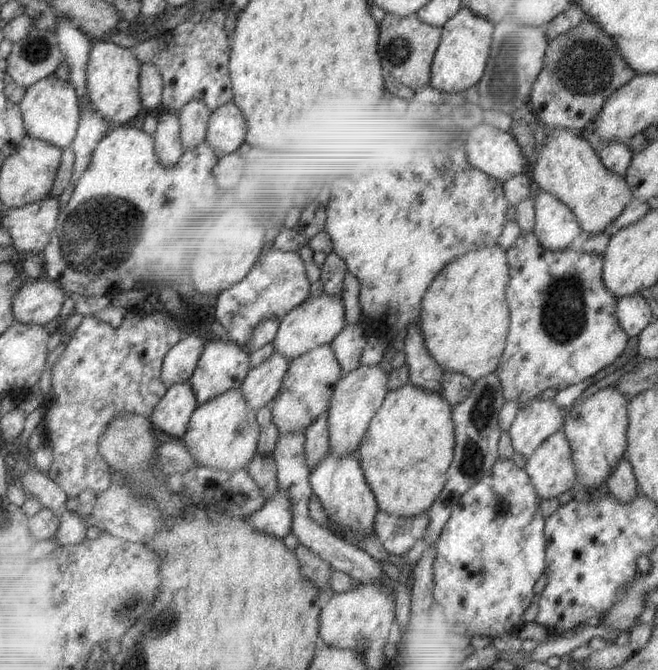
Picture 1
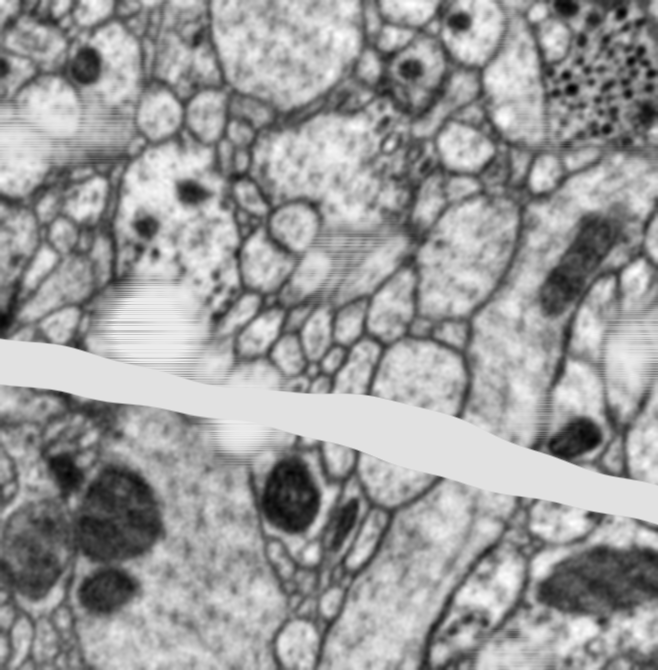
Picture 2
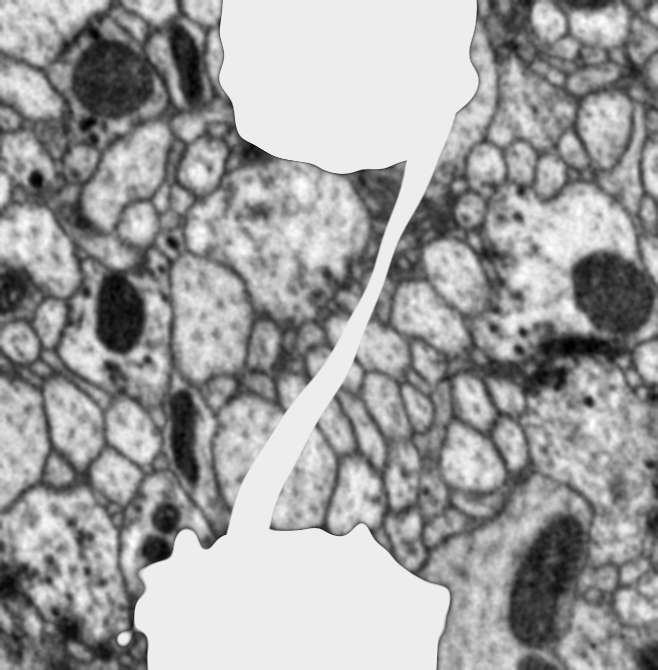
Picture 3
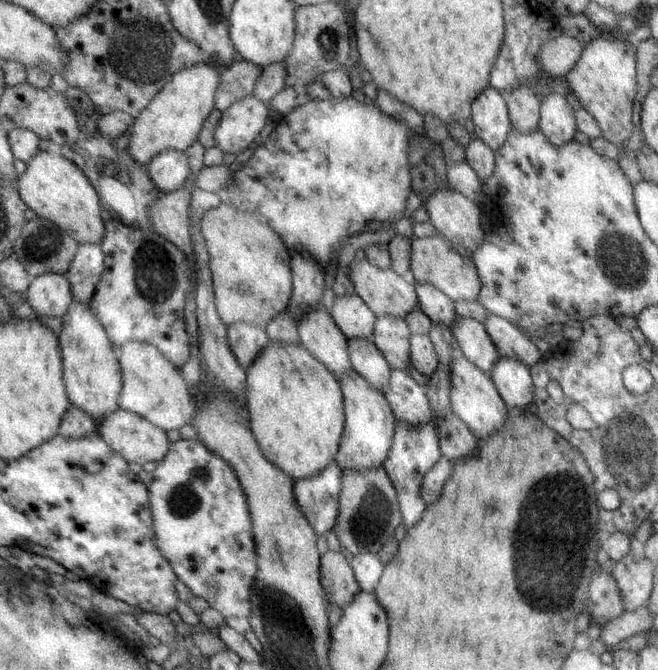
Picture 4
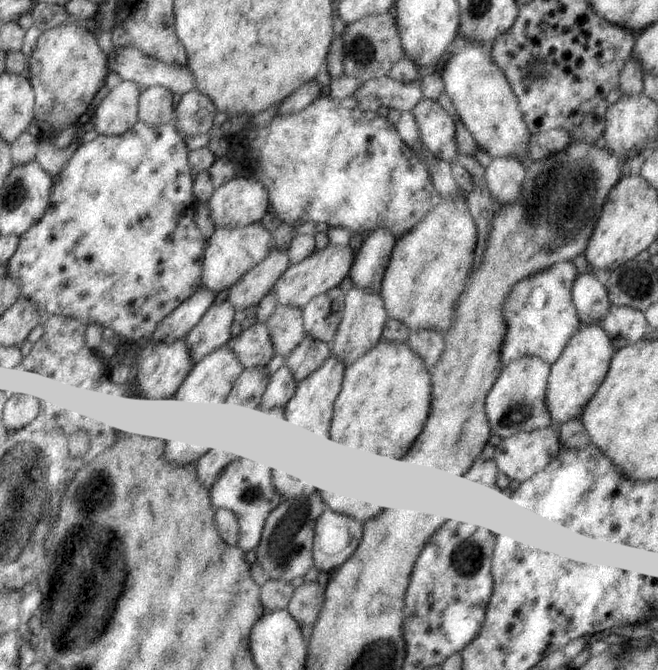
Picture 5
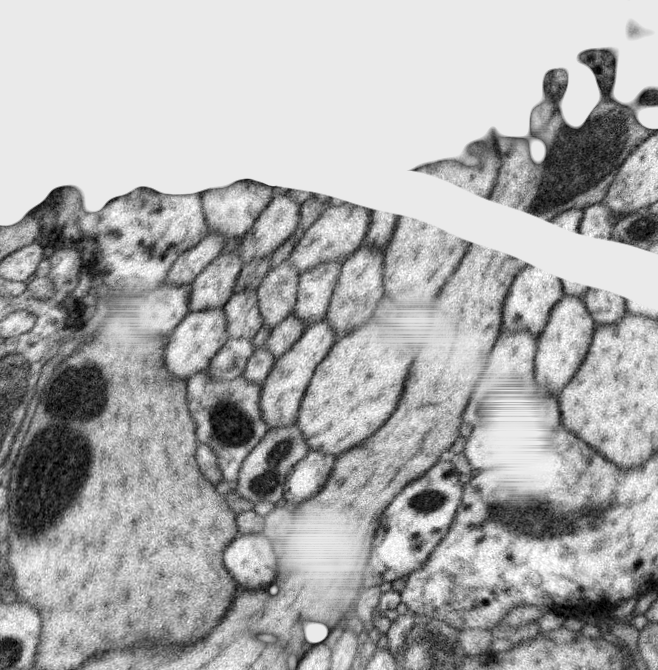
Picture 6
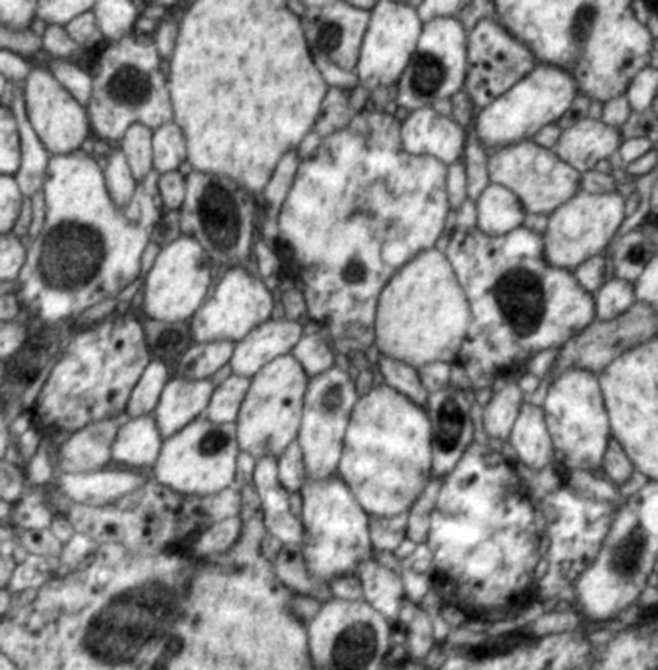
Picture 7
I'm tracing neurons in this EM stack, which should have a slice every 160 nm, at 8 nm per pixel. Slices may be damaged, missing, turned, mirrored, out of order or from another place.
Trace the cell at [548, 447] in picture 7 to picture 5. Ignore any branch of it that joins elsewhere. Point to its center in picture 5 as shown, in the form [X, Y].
[519, 458]

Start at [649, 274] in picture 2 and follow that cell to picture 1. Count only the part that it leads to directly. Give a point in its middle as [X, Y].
[634, 314]

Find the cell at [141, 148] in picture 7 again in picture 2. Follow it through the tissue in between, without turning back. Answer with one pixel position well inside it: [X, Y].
[205, 116]

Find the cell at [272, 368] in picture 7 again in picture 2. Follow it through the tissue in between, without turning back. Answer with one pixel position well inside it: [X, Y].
[315, 335]

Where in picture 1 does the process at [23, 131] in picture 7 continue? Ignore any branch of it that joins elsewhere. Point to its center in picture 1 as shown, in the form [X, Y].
[75, 46]

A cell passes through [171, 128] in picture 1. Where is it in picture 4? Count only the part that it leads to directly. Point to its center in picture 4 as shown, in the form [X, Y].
[557, 120]

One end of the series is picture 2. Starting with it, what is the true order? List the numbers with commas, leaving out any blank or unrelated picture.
2, 6, 5, 4, 3, 1, 7

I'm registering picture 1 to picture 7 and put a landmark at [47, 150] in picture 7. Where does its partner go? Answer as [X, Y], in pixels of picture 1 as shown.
[101, 128]

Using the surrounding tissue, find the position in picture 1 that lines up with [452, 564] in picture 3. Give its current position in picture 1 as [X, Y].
[236, 517]

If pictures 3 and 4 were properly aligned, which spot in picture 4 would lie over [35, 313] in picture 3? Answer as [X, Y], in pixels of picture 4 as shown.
[68, 271]

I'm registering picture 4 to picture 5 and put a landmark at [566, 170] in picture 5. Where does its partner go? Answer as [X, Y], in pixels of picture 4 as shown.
[113, 141]

